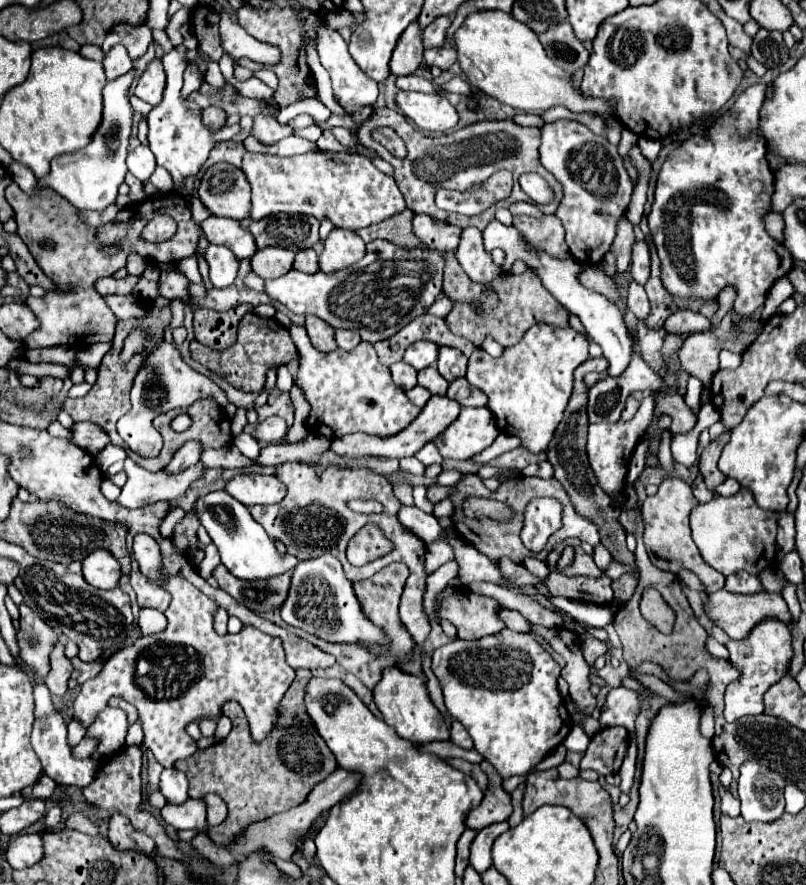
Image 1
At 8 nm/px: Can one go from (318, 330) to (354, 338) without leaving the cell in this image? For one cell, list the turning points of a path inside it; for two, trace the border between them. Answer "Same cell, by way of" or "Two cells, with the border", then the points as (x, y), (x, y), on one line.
Two cells, with the border (334, 330), (334, 339), (336, 340), (336, 343), (338, 344), (339, 348)

